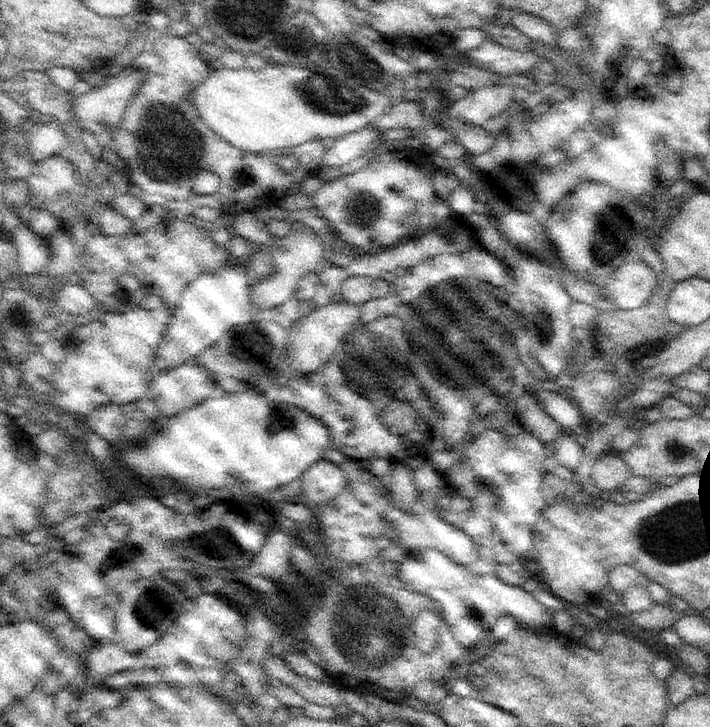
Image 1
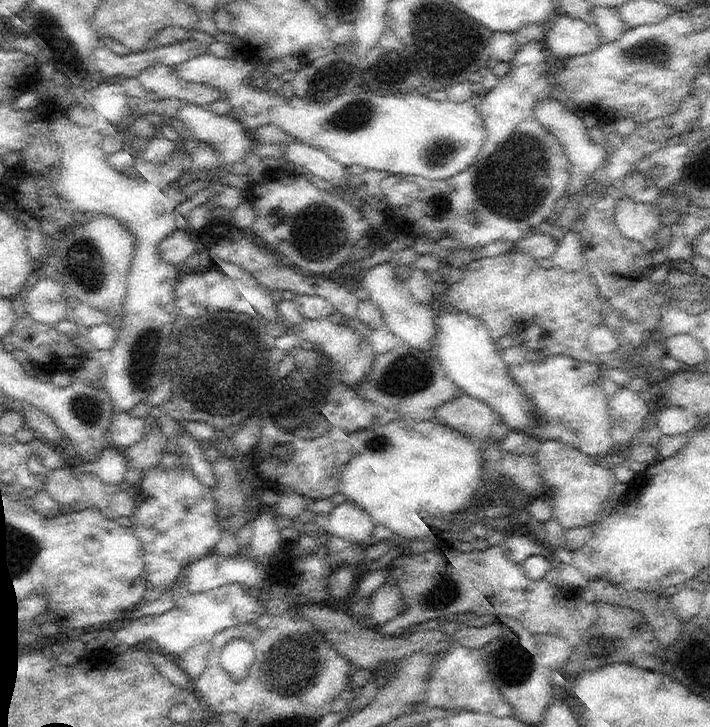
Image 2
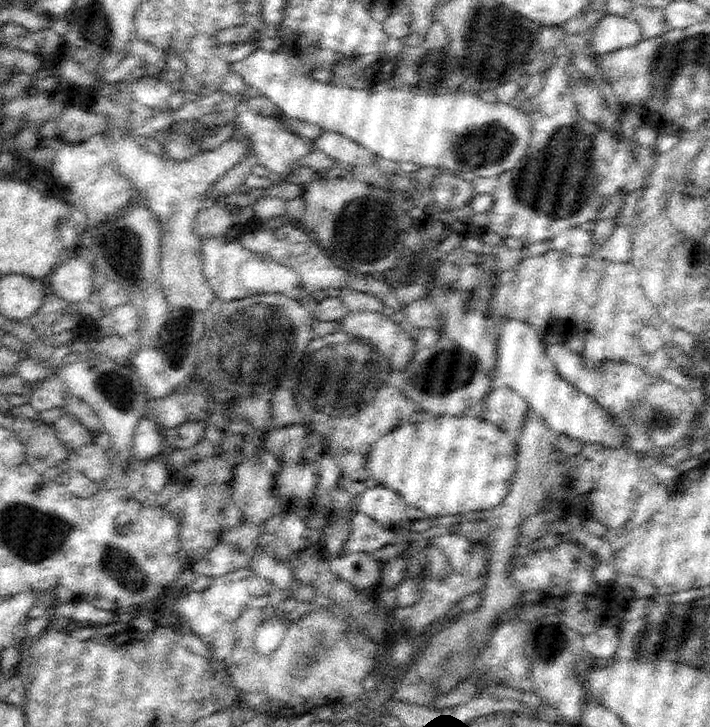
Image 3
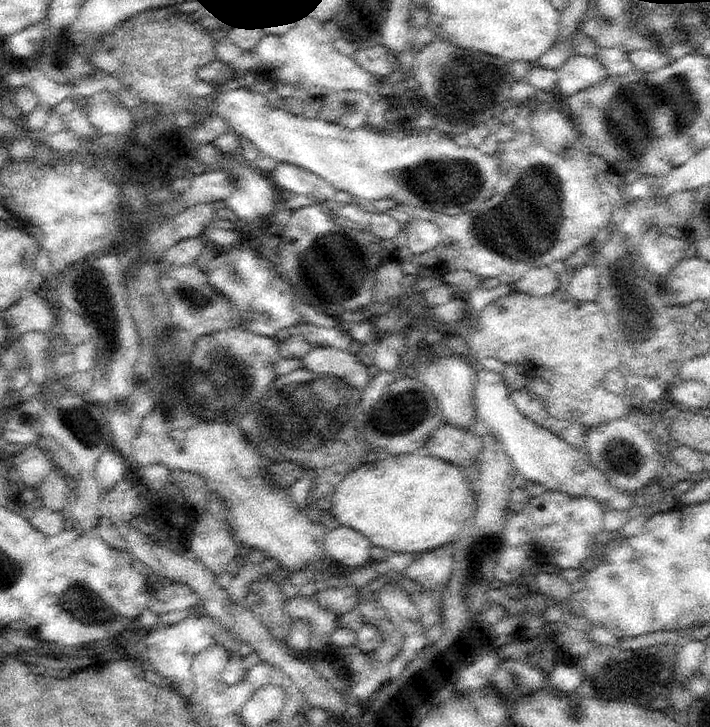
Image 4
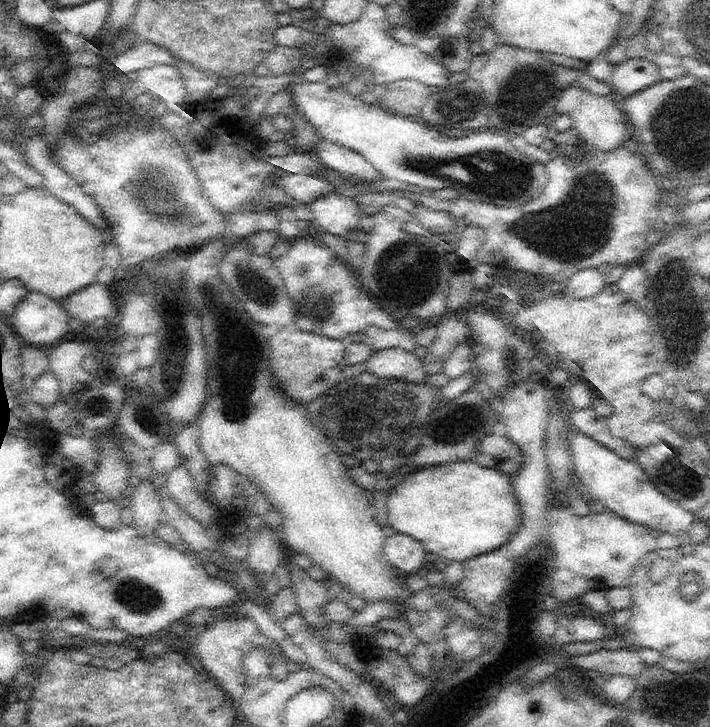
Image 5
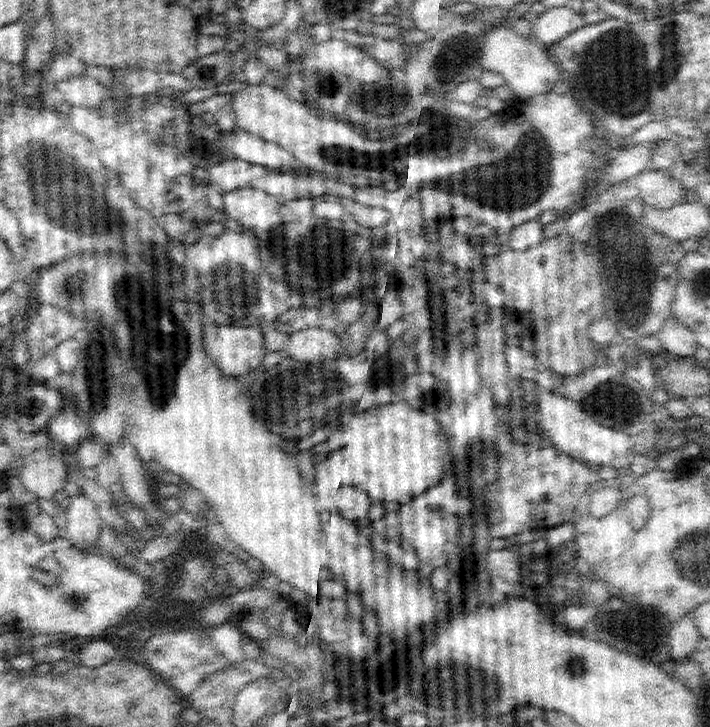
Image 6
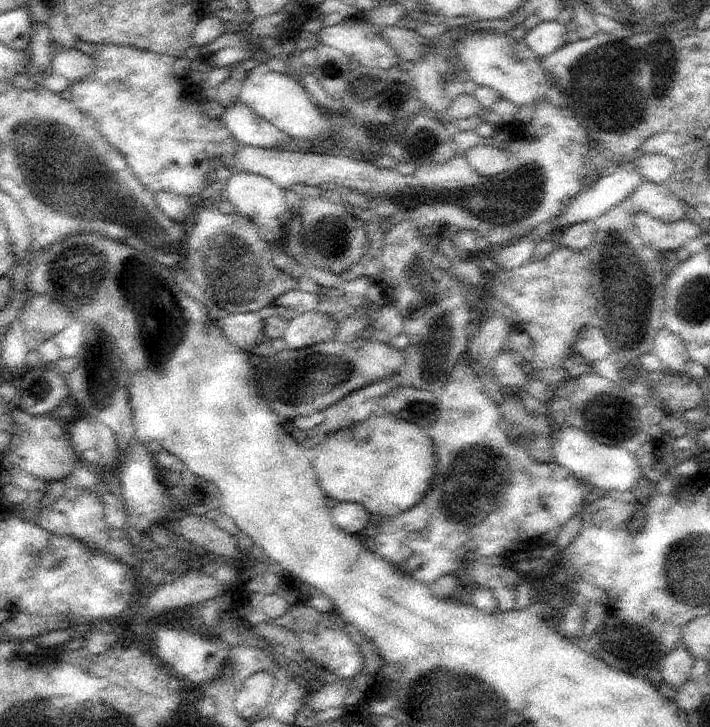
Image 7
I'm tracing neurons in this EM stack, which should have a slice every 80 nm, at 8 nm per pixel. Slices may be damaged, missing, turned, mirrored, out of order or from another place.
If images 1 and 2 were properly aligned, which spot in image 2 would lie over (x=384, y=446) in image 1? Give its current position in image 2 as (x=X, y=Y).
(x=290, y=482)

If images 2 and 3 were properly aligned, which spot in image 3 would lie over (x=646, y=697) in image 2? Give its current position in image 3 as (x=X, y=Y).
(x=691, y=695)

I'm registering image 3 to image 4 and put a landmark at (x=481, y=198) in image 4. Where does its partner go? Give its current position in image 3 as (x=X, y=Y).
(x=512, y=158)

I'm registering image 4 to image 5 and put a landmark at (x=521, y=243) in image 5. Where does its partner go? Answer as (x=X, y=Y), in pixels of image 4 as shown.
(x=470, y=245)

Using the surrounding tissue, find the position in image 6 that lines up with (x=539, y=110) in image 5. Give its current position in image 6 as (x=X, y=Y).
(x=473, y=65)

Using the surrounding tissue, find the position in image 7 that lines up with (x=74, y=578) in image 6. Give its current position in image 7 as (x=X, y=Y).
(x=77, y=562)

